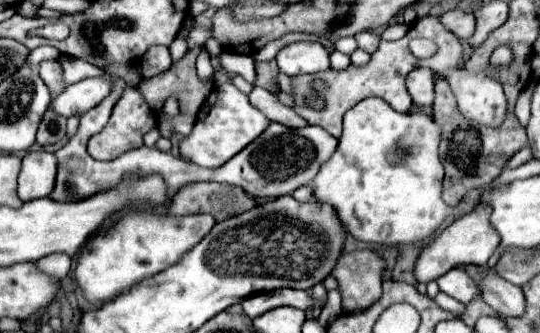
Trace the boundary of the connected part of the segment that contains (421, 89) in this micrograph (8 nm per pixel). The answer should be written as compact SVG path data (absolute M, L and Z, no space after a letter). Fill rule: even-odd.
M415 69L407 77L407 89L413 97L413 105L427 109L433 103L433 73L429 69Z

